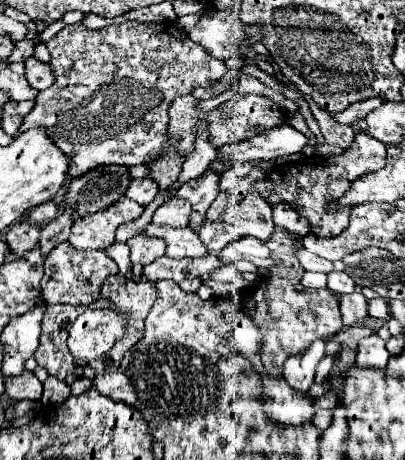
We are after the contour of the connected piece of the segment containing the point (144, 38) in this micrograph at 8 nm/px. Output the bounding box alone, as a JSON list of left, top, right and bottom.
[17,21,227,179]

